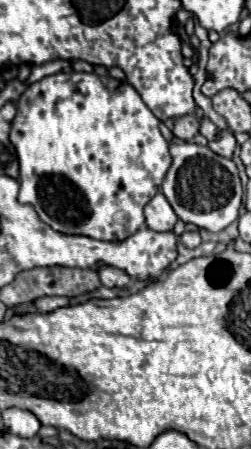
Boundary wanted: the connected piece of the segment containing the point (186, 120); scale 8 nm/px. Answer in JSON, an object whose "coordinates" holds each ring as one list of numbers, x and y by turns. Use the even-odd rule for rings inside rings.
{"coordinates":[[194,113,192,115,184,115,184,117,178,117,174,121,174,129,172,129,172,133,178,139,184,139,184,141,192,141,198,131,200,131,200,121,198,121,198,117]]}

